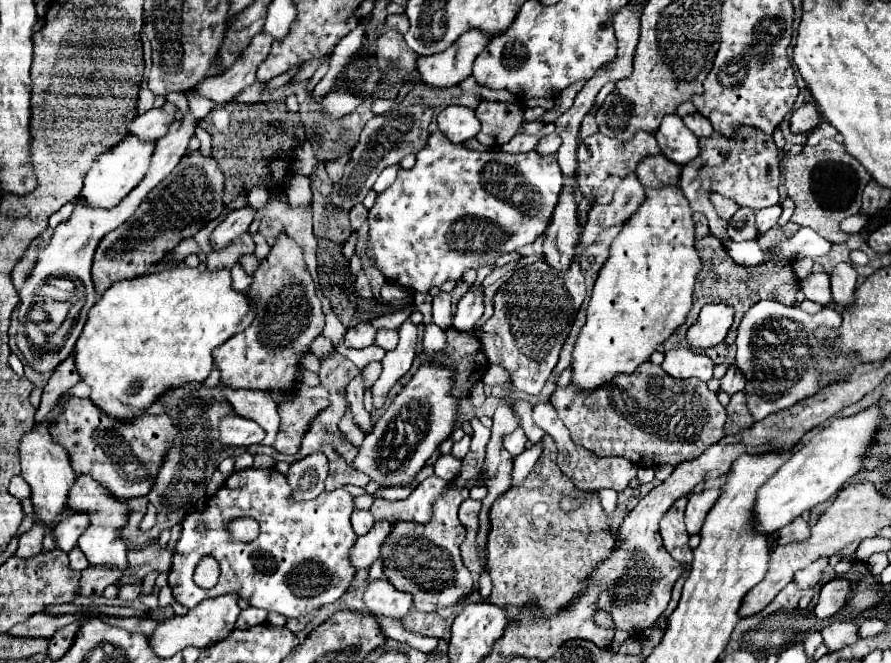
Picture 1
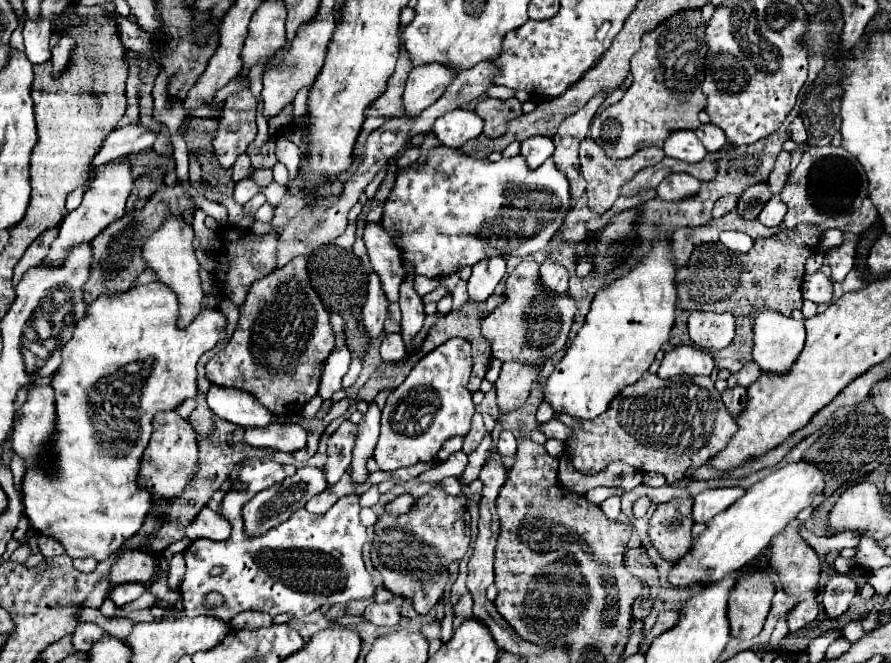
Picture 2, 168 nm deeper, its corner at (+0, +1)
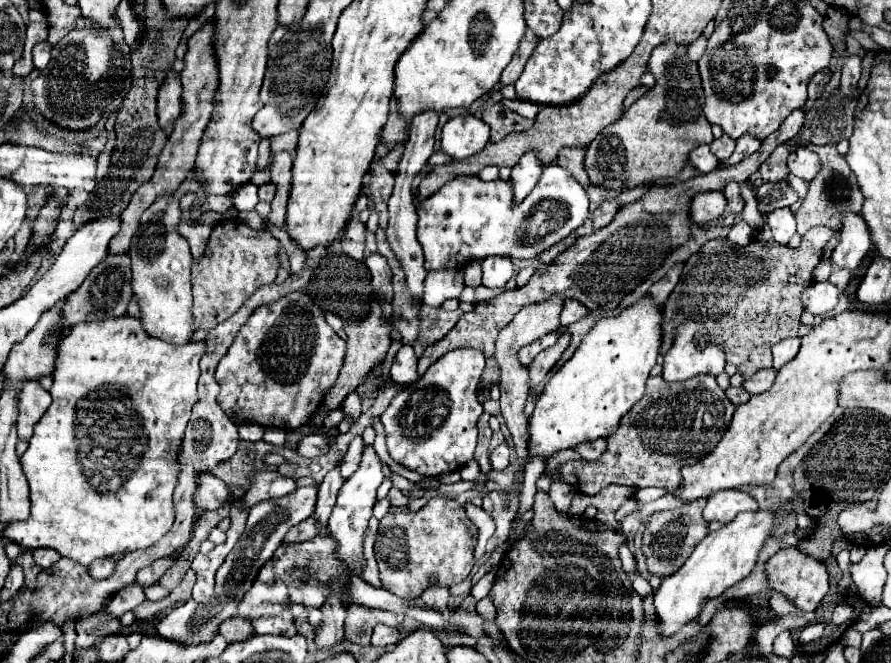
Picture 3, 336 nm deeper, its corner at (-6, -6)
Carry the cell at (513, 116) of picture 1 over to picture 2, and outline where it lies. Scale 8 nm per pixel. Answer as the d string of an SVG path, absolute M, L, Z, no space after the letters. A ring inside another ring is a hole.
M484 98L476 106L476 114L484 120L484 134L490 138L498 138L506 134L508 122L512 118L522 116L522 104L516 98L510 100Z

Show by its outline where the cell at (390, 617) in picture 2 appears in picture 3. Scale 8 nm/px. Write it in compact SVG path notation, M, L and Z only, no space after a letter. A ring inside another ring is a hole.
M376 625L370 639L370 643L376 647L390 647L390 645L396 645L398 641L400 641L400 631L386 625Z

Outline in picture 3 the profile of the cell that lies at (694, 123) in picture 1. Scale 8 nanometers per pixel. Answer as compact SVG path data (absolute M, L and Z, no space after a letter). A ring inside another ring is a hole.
M722 135L720 139L714 139L712 143L710 143L710 151L720 159L720 161L724 161L724 159L728 159L732 153L734 153L734 147L736 147L736 141L730 137L730 135Z

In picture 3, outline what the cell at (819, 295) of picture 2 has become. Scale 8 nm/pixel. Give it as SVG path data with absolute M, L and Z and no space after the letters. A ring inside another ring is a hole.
M830 281L812 283L810 287L804 289L802 303L804 303L804 309L810 311L812 315L826 315L838 303L838 295L840 295L840 291Z

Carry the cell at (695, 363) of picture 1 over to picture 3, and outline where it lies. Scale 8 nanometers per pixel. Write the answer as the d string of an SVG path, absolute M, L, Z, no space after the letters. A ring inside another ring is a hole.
M688 321L676 327L674 343L664 357L662 379L668 383L686 381L700 373L720 375L724 371L726 359L720 345L706 343L706 347L698 347L696 339L704 337L704 325L696 321Z

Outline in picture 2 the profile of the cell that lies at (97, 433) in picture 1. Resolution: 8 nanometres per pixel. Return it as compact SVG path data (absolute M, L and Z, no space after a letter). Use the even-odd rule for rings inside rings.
M160 412L152 420L152 438L150 438L150 458L144 456L138 472L138 486L150 490L154 496L170 500L180 496L190 476L196 472L198 450L196 450L196 432L188 420L180 418L176 412Z

